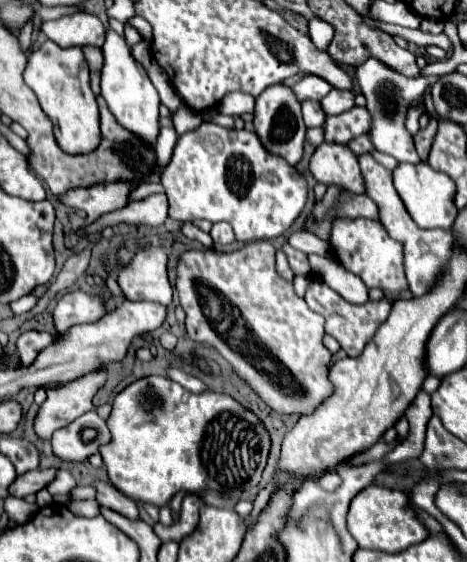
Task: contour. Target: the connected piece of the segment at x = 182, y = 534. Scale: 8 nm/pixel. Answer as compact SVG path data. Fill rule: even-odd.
M188 495L184 497L182 501L182 509L180 509L180 517L172 523L172 525L162 525L162 523L156 523L154 525L154 531L156 535L166 543L166 541L176 541L180 543L182 539L186 539L198 525L198 509L200 509L202 501L194 495Z

